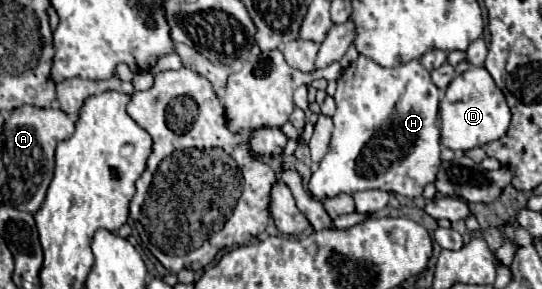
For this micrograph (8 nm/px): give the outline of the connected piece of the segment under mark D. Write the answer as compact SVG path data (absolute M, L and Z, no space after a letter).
M471 66L453 82L445 92L445 100L439 102L441 120L441 144L453 152L467 152L501 138L511 122L511 110L505 102L503 92L495 86L491 74L481 66Z

